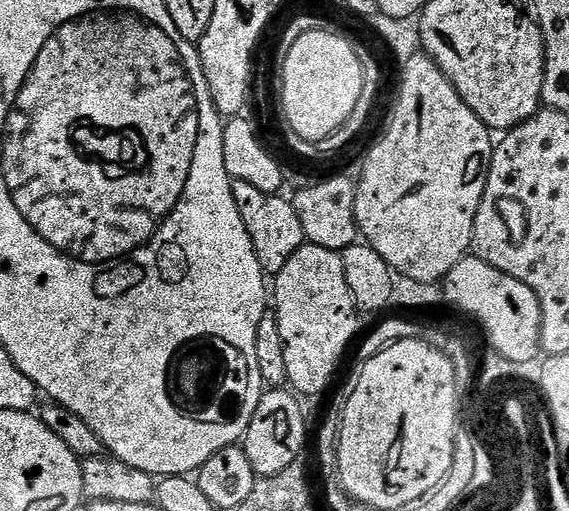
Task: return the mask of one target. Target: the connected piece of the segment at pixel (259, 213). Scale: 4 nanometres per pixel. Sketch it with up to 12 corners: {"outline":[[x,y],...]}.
{"outline":[[232,182],[264,276],[305,245],[290,198]]}

